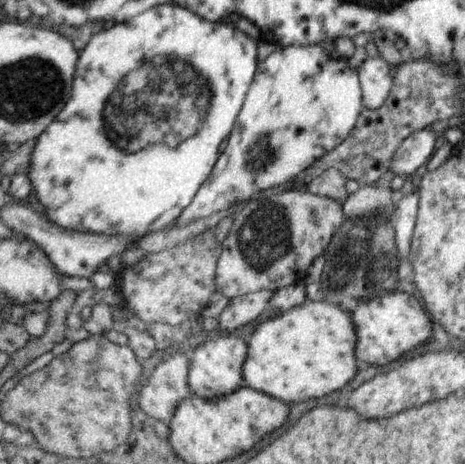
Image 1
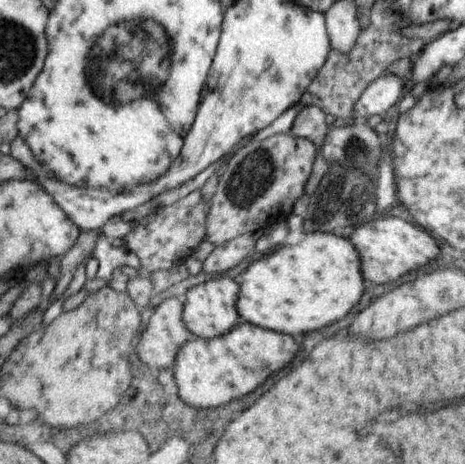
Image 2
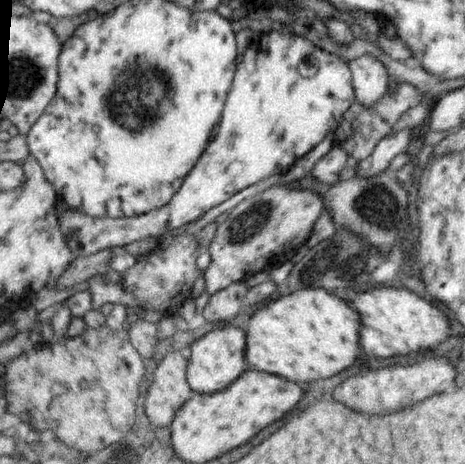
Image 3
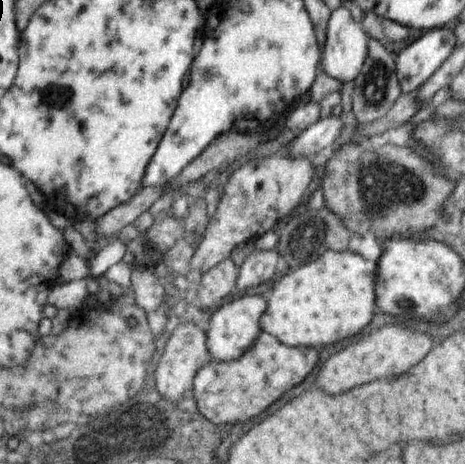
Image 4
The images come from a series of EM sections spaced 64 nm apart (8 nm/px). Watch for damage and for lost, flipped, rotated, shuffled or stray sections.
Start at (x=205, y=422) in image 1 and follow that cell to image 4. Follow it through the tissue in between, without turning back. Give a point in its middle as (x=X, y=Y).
(x=235, y=392)

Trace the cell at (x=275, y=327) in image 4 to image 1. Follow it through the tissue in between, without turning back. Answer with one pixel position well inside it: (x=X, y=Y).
(x=313, y=351)

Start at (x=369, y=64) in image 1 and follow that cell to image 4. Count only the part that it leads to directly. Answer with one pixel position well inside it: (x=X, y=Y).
(x=344, y=49)

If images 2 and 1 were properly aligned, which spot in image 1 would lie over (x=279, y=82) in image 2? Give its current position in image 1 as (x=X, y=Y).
(x=300, y=142)

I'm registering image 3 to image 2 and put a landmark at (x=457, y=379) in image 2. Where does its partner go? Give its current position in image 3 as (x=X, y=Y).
(x=438, y=455)

